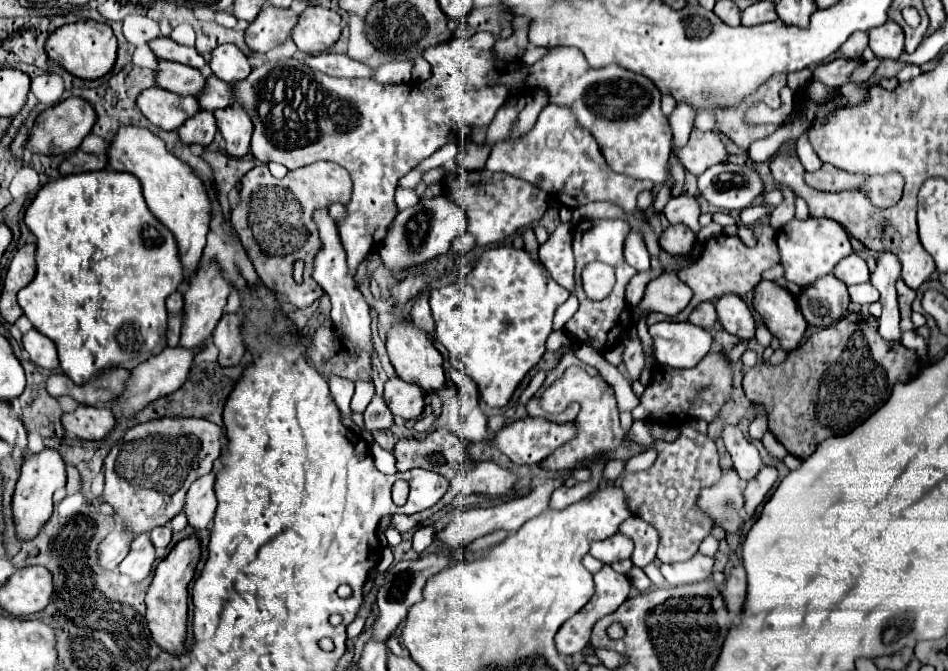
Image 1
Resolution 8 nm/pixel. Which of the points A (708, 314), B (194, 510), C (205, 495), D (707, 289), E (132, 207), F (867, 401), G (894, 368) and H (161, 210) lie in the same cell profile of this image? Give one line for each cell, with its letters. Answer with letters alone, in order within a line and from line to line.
A
B C
D
E
F G
H

